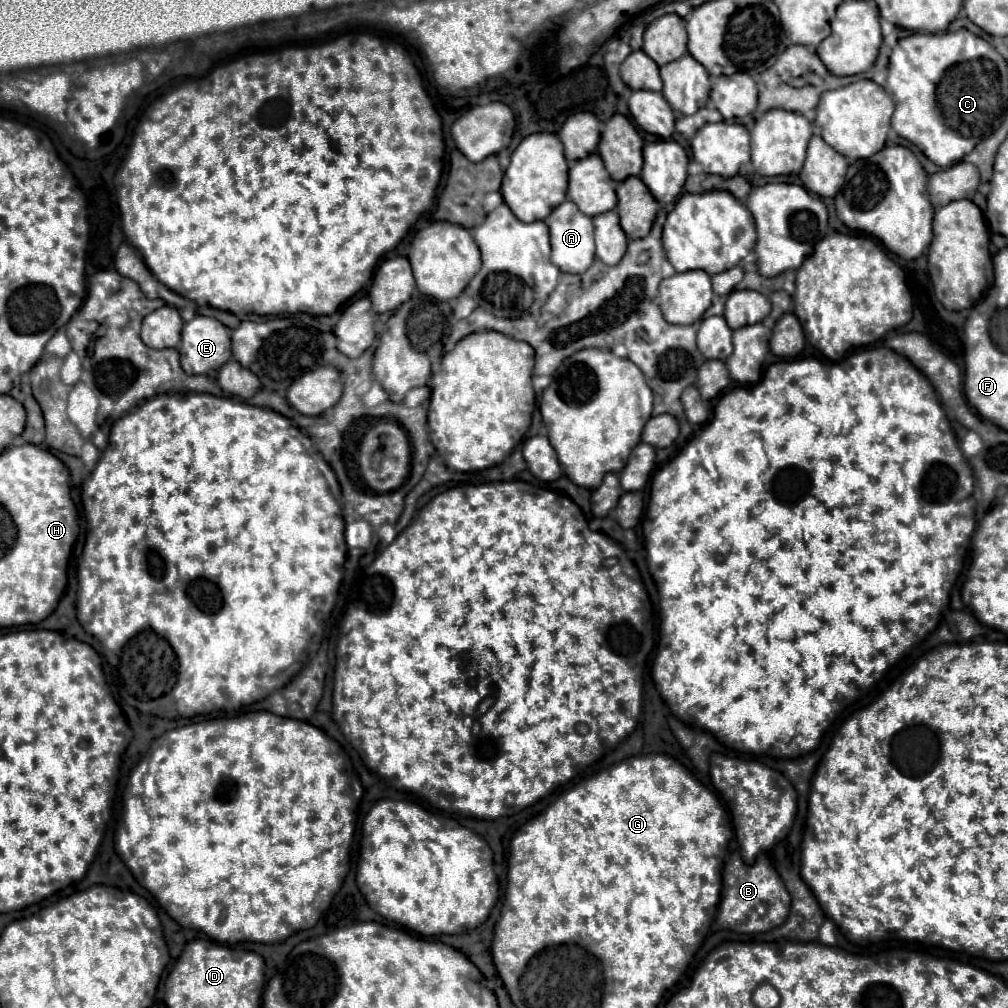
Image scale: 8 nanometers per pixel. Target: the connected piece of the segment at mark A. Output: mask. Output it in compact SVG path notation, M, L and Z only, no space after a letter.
M571 200L561 202L547 218L545 224L549 226L551 232L551 262L561 270L569 274L581 274L585 272L593 258L595 258L595 248L593 248L593 222L589 216L585 216Z

